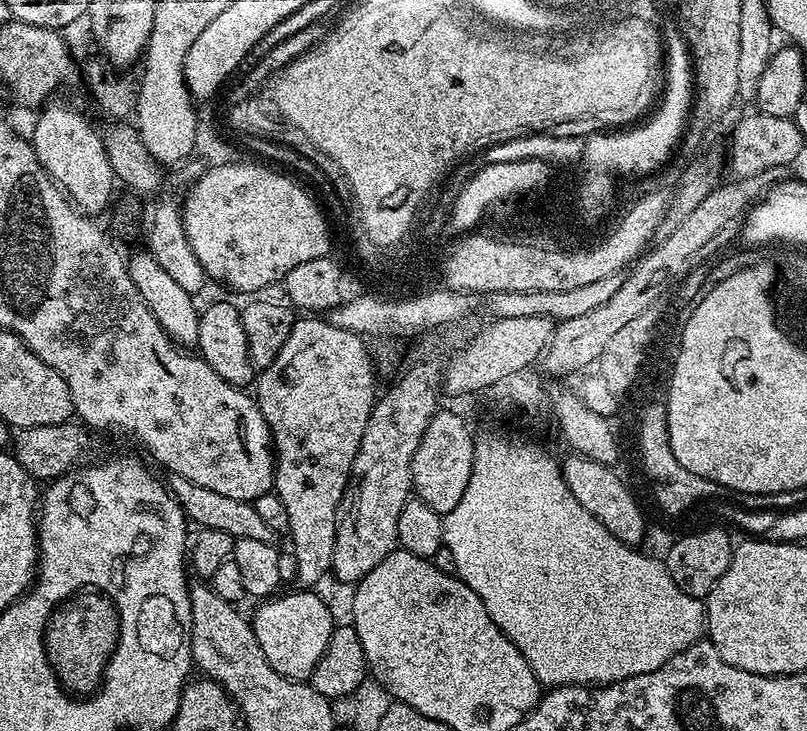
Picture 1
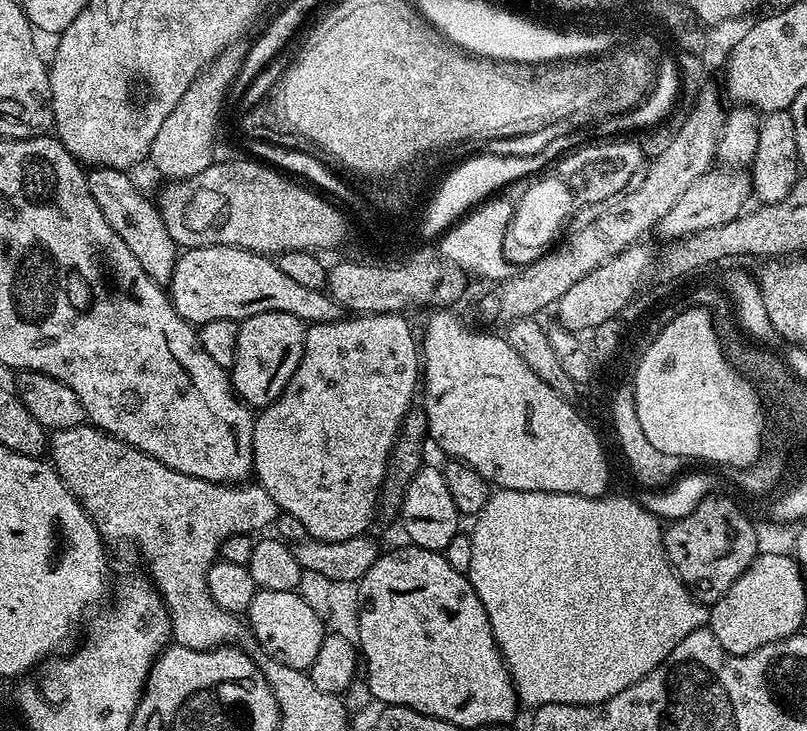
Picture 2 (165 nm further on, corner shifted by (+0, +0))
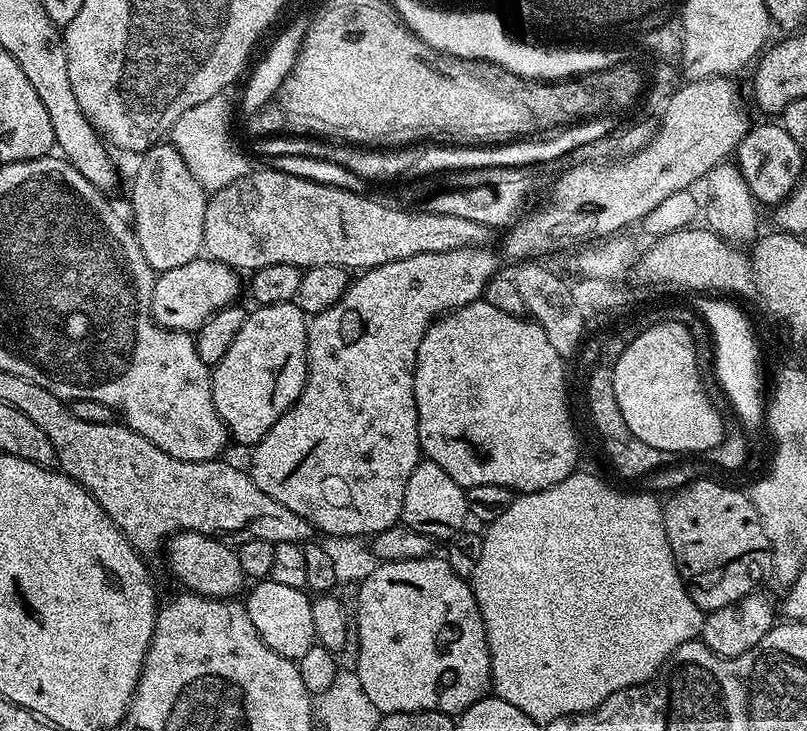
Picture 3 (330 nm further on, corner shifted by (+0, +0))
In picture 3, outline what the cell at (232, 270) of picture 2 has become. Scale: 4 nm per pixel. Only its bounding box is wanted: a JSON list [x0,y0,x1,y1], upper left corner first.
[152,258,242,334]

